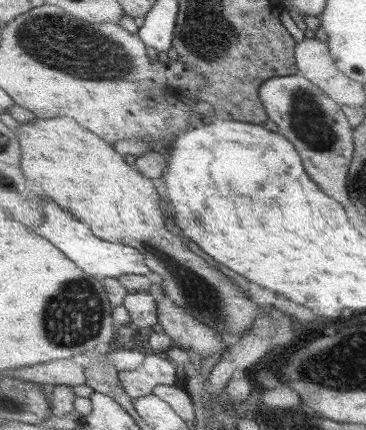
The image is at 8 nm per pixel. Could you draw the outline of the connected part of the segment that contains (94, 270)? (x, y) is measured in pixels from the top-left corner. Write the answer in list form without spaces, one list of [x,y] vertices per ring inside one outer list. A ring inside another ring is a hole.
[[[44,198],[44,200],[46,200],[46,204],[44,204],[46,224],[42,224],[38,228],[38,234],[52,240],[52,244],[56,244],[70,260],[80,264],[80,268],[84,268],[90,276],[98,275],[98,270],[103,278],[118,278],[122,274],[148,276],[150,272],[153,272],[146,264],[145,256],[137,248],[124,243],[102,240],[86,224],[82,224],[80,220],[76,220],[68,212],[60,212],[60,208],[56,204],[50,204],[48,198]]]

